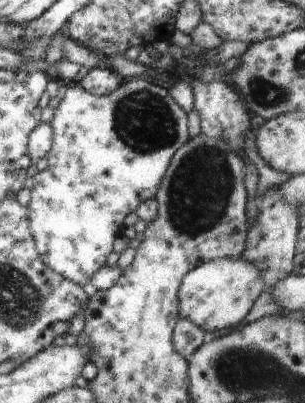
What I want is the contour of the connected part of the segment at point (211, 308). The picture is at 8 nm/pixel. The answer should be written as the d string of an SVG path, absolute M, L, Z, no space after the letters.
M215 258L192 270L181 280L178 292L178 322L172 334L176 352L189 360L207 340L208 334L240 324L260 293L266 290L260 270L239 258Z

